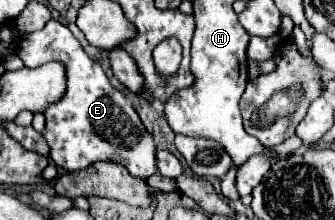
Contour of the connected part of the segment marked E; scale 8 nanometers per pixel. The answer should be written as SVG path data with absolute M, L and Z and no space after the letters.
M49 21L43 29L29 33L21 39L21 45L17 47L17 55L23 59L25 67L39 67L51 61L61 61L65 65L65 81L67 81L67 89L65 89L65 97L61 97L61 101L57 101L55 105L49 105L49 109L45 109L45 129L43 129L43 139L49 145L49 157L53 159L53 163L65 171L79 171L89 167L95 161L115 161L121 163L129 169L131 175L135 177L143 177L149 179L153 173L157 173L155 167L155 143L153 137L149 135L149 131L143 127L137 111L133 109L131 101L117 91L109 79L105 77L103 69L99 63L95 63L81 47L81 43L75 39L75 35L59 21Z

